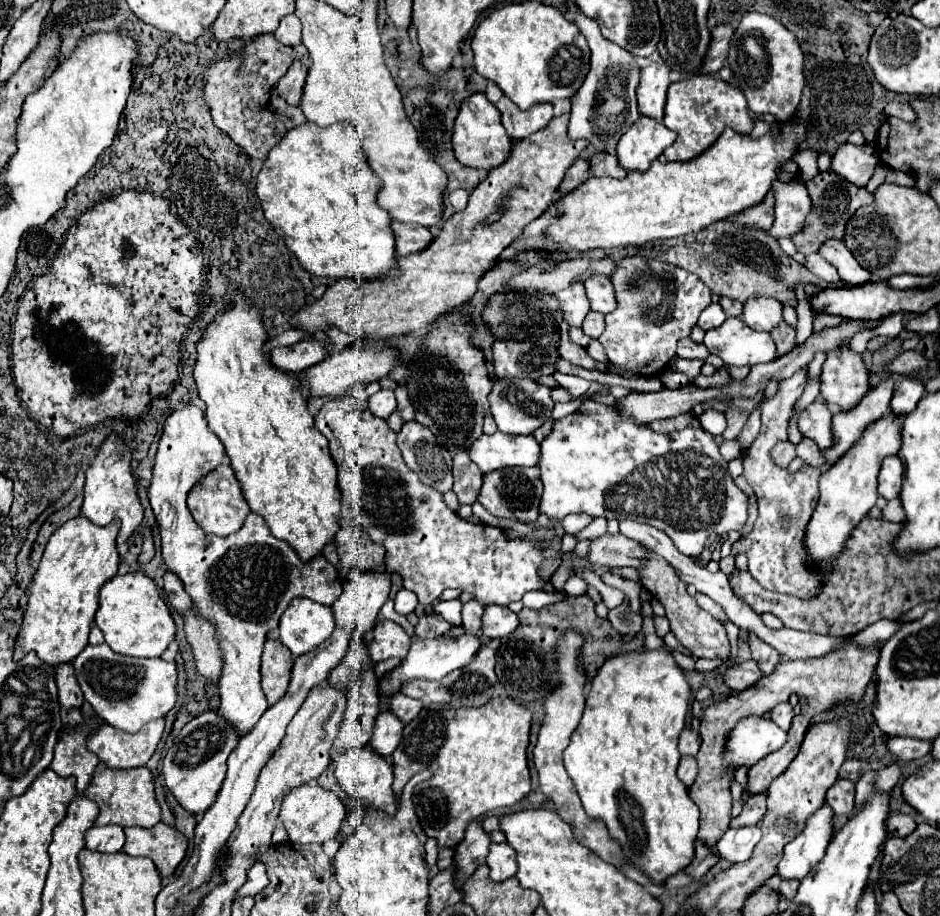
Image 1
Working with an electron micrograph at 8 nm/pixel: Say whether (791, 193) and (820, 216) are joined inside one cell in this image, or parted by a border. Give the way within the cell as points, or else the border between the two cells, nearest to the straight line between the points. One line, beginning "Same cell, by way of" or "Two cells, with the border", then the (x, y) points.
Two cells, with the border (792, 239), (795, 235), (798, 235), (798, 232), (802, 231), (806, 218), (813, 210), (812, 199), (806, 185)

